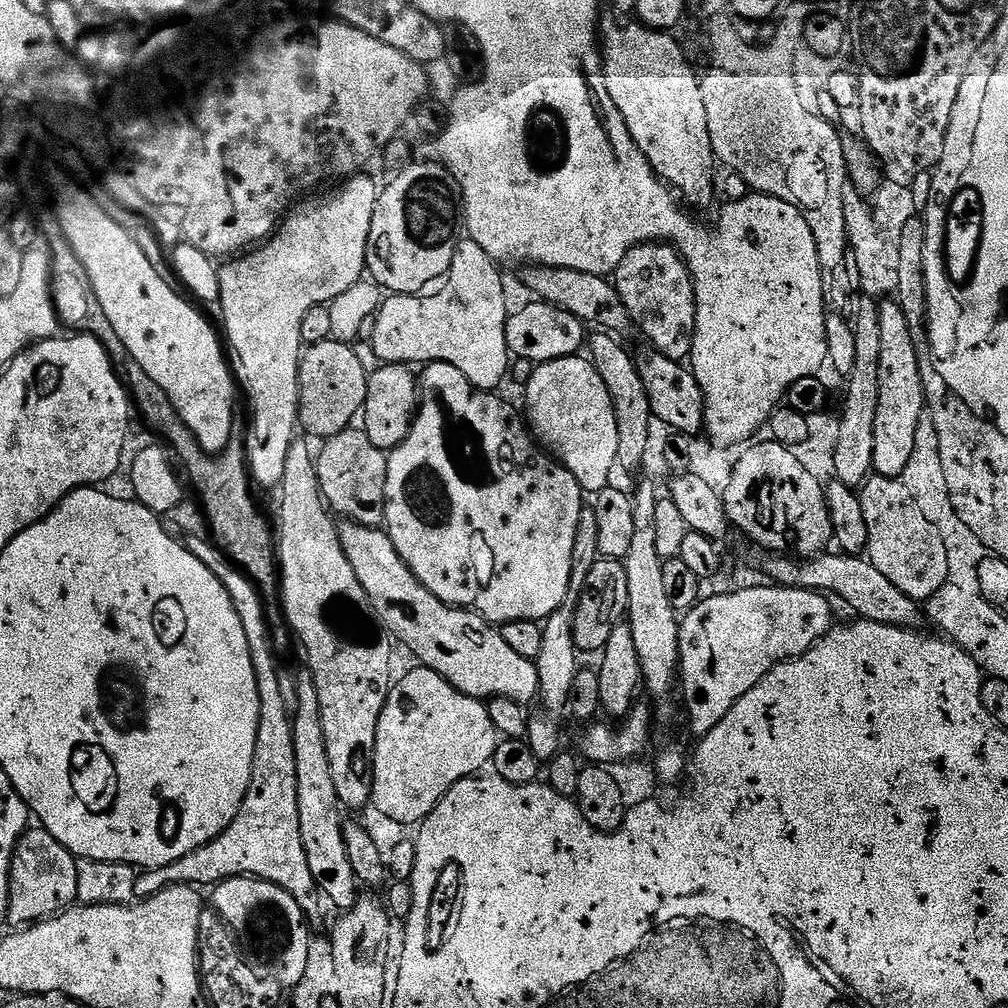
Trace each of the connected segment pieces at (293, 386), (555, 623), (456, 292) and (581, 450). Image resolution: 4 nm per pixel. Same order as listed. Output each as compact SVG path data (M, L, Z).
M357 174L343 181L342 186L337 188L340 188L337 192L321 200L305 199L299 207L285 215L269 239L255 250L239 258L229 259L225 263L228 265L220 268L218 309L224 315L224 328L228 331L228 340L240 363L240 369L237 367L234 372L235 379L243 395L244 392L248 395L248 404L252 407L252 433L247 433L246 451L248 471L257 485L280 485L286 474L290 446L297 439L296 428L298 432L300 424L300 358L304 344L302 318L306 318L312 308L330 305L360 282L366 272L368 239L378 199L378 187L368 174Z
M585 512L580 516L578 534L575 536L574 559L571 562L570 590L562 606L558 608L543 623L542 651L534 662L538 670L540 683L539 703L544 703L552 712L564 712L568 706L570 686L574 686L574 678L578 671L576 656L578 649L573 640L574 614L580 601L582 590L585 589L586 579L590 576L594 565L600 559L598 550L598 520L594 512Z
M464 238L456 245L454 262L446 277L441 292L401 296L392 294L383 301L375 317L377 326L374 333L374 354L384 364L402 364L405 366L427 366L429 364L449 364L458 366L462 374L472 383L472 387L481 390L496 390L508 372L510 353L506 342L506 326L510 315L508 292L504 289L504 280L497 261L482 250L471 238Z
M577 354L575 356L567 356L566 358L558 358L552 360L549 364L541 364L535 369L536 372L528 380L528 389L524 392L524 404L528 407L526 411L526 423L535 439L539 441L541 445L559 463L563 464L566 470L570 470L570 474L574 474L574 478L580 483L581 488L588 494L599 494L609 487L610 481L608 480L612 476L612 471L617 471L618 465L616 459L618 458L618 418L614 414L614 402L610 398L610 390L606 390L606 382L602 382L602 374L598 374L598 370L592 365L591 359L585 358L583 355Z

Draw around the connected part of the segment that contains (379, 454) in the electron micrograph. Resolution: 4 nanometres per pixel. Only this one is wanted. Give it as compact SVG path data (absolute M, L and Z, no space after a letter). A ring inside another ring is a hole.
M353 426L337 436L327 437L325 446L315 457L320 491L333 513L341 512L345 521L369 526L384 524L384 502L386 500L386 474L388 456L385 449L374 446L370 438L359 427Z

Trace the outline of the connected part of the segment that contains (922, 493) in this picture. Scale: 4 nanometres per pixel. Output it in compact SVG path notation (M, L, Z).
M926 410L918 422L918 434L914 434L914 454L910 454L910 462L898 479L906 486L910 498L914 498L918 510L922 510L922 514L926 514L929 522L947 538L950 549L948 553L949 573L956 574L956 571L960 571L968 582L975 581L978 566L982 566L982 562L989 559L990 552L968 529L966 522L958 518L950 502L950 494L946 486L946 470L942 470L942 450L938 450L938 430L934 430L932 416Z

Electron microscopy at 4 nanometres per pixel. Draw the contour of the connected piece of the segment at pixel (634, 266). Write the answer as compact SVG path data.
M653 242L640 244L622 258L616 267L614 283L626 310L632 315L632 323L642 335L648 339L647 343L671 360L687 361L692 355L694 336L696 334L696 295L692 285L692 275L684 259L671 244Z

